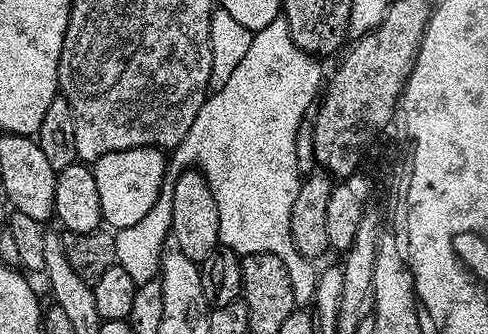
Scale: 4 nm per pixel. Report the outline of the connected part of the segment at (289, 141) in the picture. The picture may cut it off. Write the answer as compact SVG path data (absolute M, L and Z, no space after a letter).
M284 18L271 22L271 26L263 26L263 30L253 33L247 55L239 62L239 66L235 66L231 78L227 78L221 88L210 91L203 106L199 106L199 114L195 114L195 122L191 122L191 130L187 130L183 142L179 142L171 152L174 173L193 169L205 173L211 194L215 194L215 206L219 206L220 247L230 248L238 254L269 252L277 255L290 271L294 298L301 306L312 301L319 272L313 269L314 265L295 246L291 232L291 206L295 206L295 194L299 194L303 179L296 158L297 135L323 88L323 76L321 80L321 68L317 60L316 55L306 54L302 48L295 46Z

